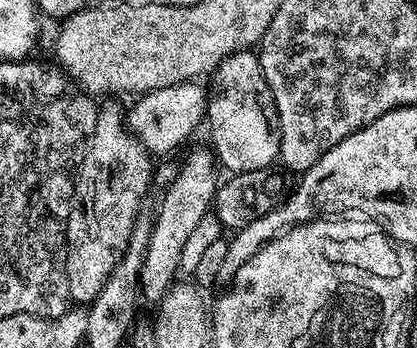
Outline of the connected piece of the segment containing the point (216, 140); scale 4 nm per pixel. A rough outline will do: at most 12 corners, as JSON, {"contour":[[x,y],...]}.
{"contour":[[258,55],[212,73],[207,127],[228,173],[279,155],[279,115]]}

